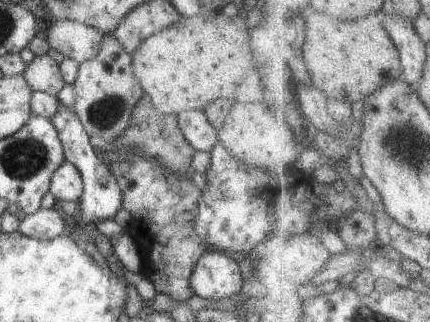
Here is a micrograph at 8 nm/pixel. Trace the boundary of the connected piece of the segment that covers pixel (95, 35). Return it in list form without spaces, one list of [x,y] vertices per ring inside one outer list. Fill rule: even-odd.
[[[60,20],[54,22],[48,30],[48,45],[64,54],[64,57],[76,60],[79,64],[95,58],[105,38],[114,37],[114,32],[104,33],[99,29],[77,21]]]

